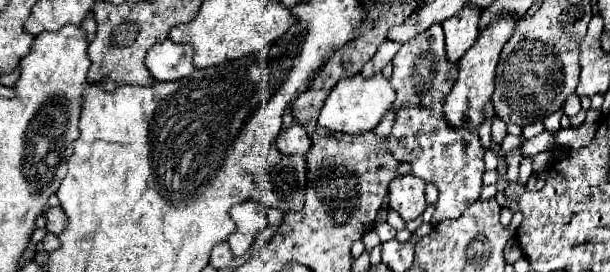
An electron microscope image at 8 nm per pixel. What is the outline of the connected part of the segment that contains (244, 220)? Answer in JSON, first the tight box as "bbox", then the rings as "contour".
{"bbox":[228,198,268,256],"contour":[[[254,198],[236,204],[230,210],[230,216],[236,222],[236,232],[228,238],[228,244],[234,256],[242,256],[252,244],[252,240],[268,226],[268,220],[262,206]]]}

